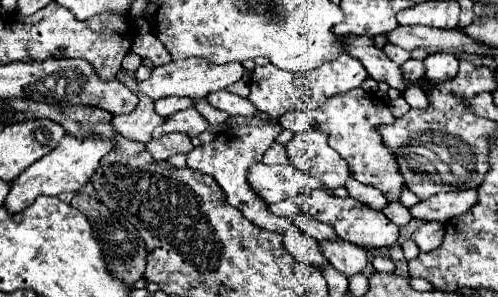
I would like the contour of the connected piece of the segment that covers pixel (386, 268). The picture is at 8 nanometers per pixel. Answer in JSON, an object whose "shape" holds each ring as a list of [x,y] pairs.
{"shape":[[[381,255],[374,256],[371,263],[374,268],[379,272],[394,272],[396,269],[391,259]]]}

